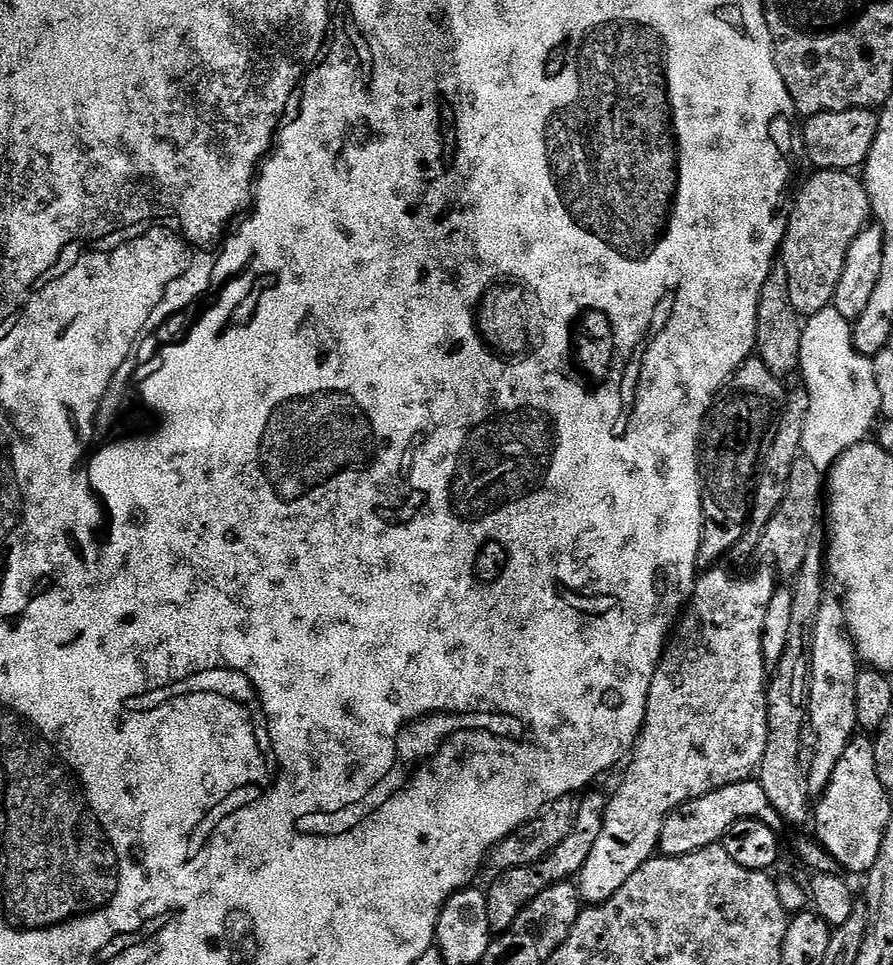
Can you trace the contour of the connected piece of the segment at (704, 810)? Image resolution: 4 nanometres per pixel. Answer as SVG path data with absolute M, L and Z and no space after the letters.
M749 778L739 784L727 784L725 788L714 790L710 794L689 800L687 804L671 812L664 820L660 831L659 851L666 856L685 856L703 848L719 845L725 834L739 820L760 820L763 824L775 825L778 817L770 806L765 791L760 786L759 779Z

